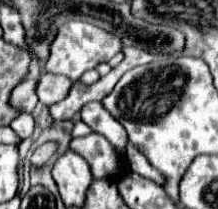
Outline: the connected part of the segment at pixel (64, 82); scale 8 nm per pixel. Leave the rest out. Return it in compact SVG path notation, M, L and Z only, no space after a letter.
M41 72L39 82L37 82L39 102L43 102L45 106L55 104L57 100L63 100L67 96L71 86L73 86L73 82L67 76L57 76L57 74L49 74L49 72Z

